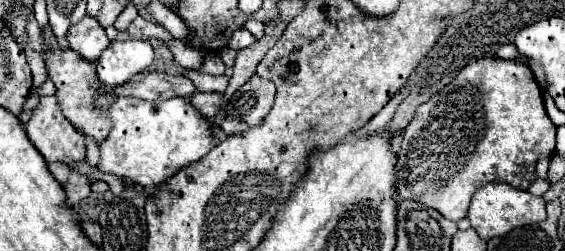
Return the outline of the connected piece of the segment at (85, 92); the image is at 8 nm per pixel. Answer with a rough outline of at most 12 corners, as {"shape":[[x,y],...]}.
{"shape":[[41,31],[49,79],[63,115],[97,145],[109,135],[95,107],[97,63]]}

